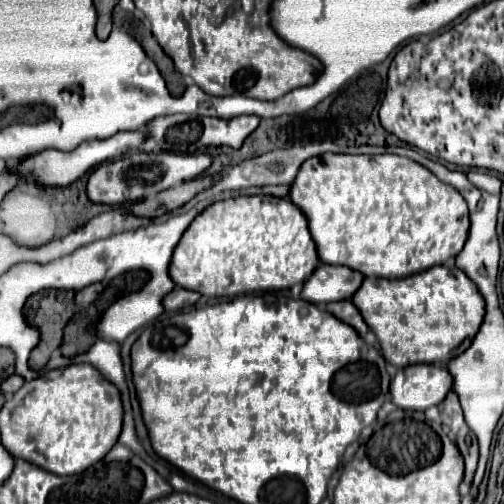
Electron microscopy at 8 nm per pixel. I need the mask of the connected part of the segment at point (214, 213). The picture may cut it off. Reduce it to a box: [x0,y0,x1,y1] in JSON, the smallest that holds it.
[170,196,318,296]

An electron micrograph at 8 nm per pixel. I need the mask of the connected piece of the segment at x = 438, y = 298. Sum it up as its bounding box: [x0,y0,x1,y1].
[352,264,484,368]

